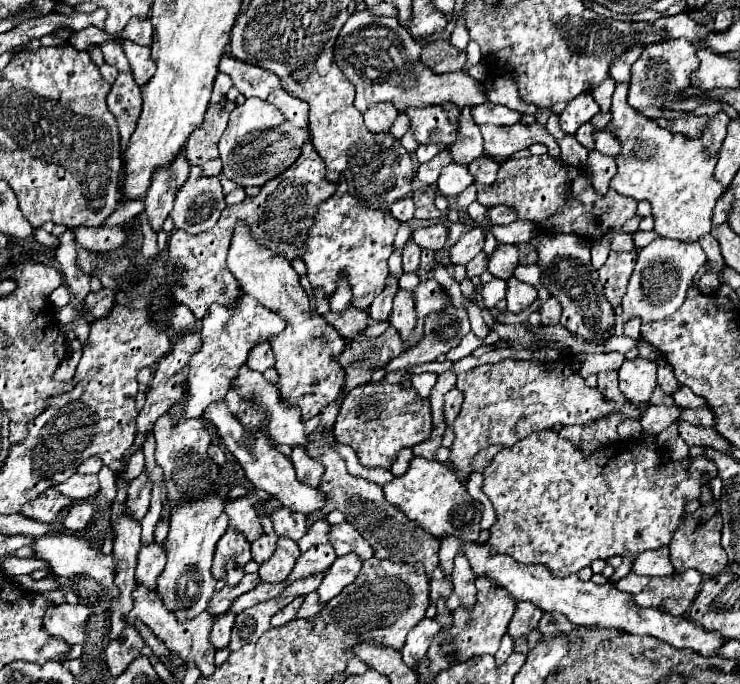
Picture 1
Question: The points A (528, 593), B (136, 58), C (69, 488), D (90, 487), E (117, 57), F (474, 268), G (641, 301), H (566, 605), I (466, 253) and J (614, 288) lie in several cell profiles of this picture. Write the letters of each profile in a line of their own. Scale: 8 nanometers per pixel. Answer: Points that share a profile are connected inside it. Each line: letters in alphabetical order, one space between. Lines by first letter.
A H
B
C D
E
F
G
I
J

